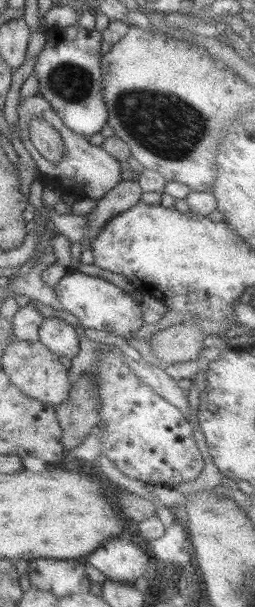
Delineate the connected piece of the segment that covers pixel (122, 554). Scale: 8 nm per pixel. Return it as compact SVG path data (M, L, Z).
M111 538L84 560L103 572L107 579L134 584L145 574L149 556L133 541Z

